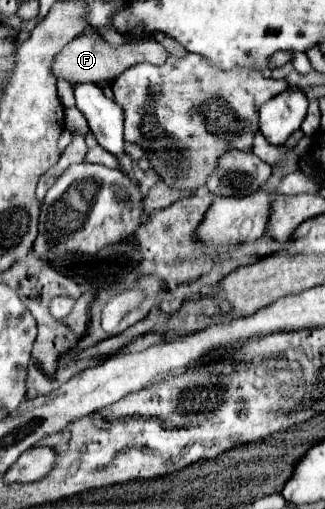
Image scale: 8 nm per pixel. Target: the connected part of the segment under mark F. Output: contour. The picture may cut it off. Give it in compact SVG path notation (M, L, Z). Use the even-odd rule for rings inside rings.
M88 28L84 34L76 36L56 54L54 64L52 64L52 74L56 78L64 78L70 84L114 80L114 78L118 78L118 74L122 74L122 70L126 70L138 62L164 62L166 56L168 56L168 52L152 36L133 40L122 46L114 46L114 44L108 44L96 30Z

